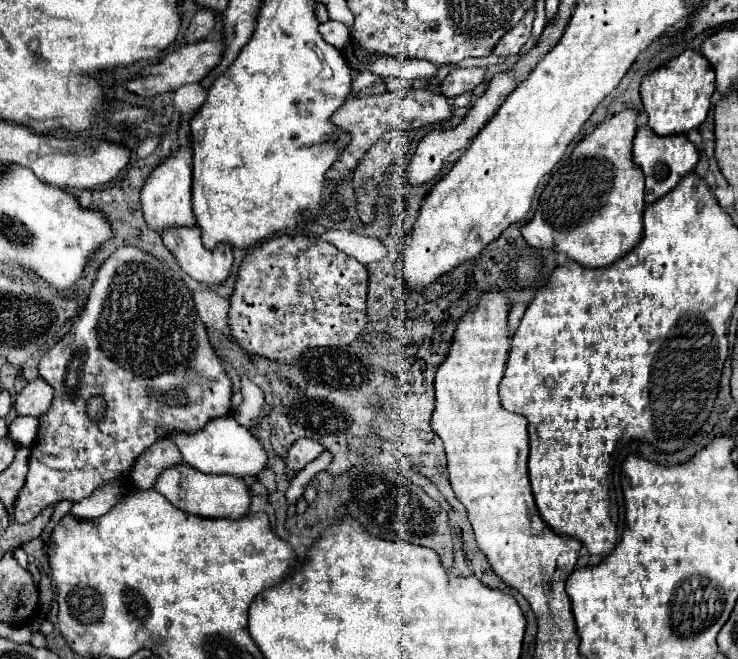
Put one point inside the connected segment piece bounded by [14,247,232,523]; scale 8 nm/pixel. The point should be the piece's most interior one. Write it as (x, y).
(139, 344)

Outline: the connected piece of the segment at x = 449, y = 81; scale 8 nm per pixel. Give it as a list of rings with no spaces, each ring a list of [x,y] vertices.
[[[470,67],[470,69],[456,69],[452,71],[444,81],[442,81],[442,89],[444,95],[456,97],[460,93],[472,91],[476,85],[480,85],[486,77],[486,69],[484,67]]]

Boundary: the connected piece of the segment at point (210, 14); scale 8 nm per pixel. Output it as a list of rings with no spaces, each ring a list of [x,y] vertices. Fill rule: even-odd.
[[[198,9],[198,13],[194,15],[194,19],[190,21],[190,25],[184,33],[184,43],[198,43],[198,41],[206,39],[206,35],[212,31],[212,27],[214,27],[214,11]]]

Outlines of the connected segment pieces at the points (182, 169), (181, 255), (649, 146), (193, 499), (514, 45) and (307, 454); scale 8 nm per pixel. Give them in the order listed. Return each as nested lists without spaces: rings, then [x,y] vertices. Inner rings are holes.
[[[178,147],[170,153],[162,163],[158,163],[150,177],[146,179],[142,191],[140,191],[142,211],[146,223],[162,233],[168,227],[180,227],[180,225],[194,225],[194,211],[192,211],[192,149],[190,147]]]
[[[198,225],[188,229],[168,229],[168,233],[162,233],[162,239],[192,279],[204,285],[218,285],[228,277],[232,249],[228,249],[228,245],[220,245],[220,249],[204,249]]]
[[[648,125],[638,127],[636,137],[634,137],[634,147],[632,147],[632,161],[640,167],[646,179],[646,205],[658,201],[664,197],[668,191],[672,191],[684,175],[688,175],[696,163],[698,163],[698,151],[696,147],[686,139],[686,135],[668,135],[660,137],[652,133]]]
[[[176,465],[166,469],[156,481],[154,489],[178,509],[204,519],[240,519],[248,513],[252,497],[244,479],[236,479],[232,475],[206,475],[190,465]]]
[[[532,5],[532,9],[528,9],[528,13],[524,15],[524,19],[520,21],[520,25],[516,25],[512,31],[508,31],[500,43],[496,45],[494,53],[502,55],[502,57],[510,57],[510,55],[518,55],[518,51],[524,47],[524,43],[530,39],[532,33],[532,21],[536,15],[536,7]]]
[[[302,437],[302,439],[294,441],[294,445],[288,451],[288,459],[286,459],[288,473],[296,475],[298,471],[304,469],[306,463],[310,463],[312,459],[316,459],[322,451],[324,451],[324,447],[318,441],[314,441],[314,439]]]

